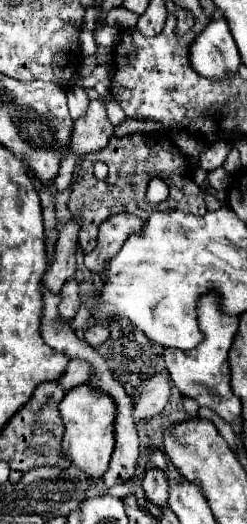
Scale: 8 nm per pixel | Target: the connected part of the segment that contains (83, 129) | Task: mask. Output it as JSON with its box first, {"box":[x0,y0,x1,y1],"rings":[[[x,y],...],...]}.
{"box":[70,98,114,154],"rings":[[[104,98],[90,100],[86,116],[74,122],[70,148],[76,154],[96,152],[102,150],[112,136],[114,136],[114,124],[108,120],[106,100]]]}

